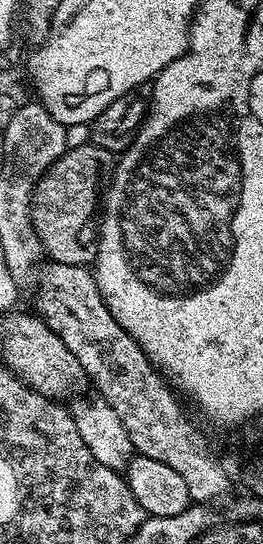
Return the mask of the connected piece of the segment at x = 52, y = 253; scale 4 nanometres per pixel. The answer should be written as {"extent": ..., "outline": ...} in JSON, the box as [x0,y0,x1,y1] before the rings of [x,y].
{"extent":[31,143,116,266],"outline":[[[88,143],[76,149],[68,149],[61,155],[61,159],[57,159],[57,163],[47,168],[45,175],[36,183],[35,194],[31,196],[31,218],[43,244],[43,252],[50,260],[85,266],[94,262],[99,250],[97,214],[101,209],[101,190],[104,188],[105,179],[110,178],[116,160],[116,154],[105,151],[105,147]]]}

